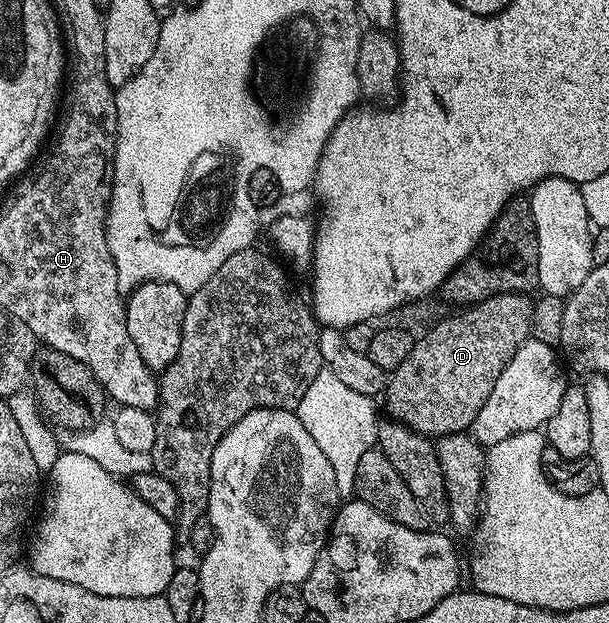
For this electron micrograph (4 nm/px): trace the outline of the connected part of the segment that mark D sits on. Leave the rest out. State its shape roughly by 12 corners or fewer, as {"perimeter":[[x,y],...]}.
{"perimeter":[[500,293],[413,342],[388,374],[392,420],[463,433],[511,355],[533,301]]}

